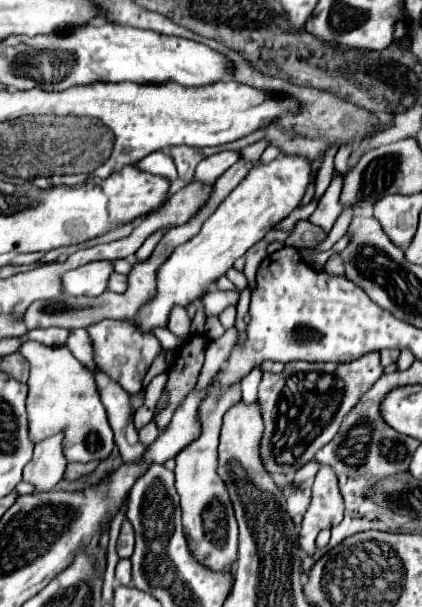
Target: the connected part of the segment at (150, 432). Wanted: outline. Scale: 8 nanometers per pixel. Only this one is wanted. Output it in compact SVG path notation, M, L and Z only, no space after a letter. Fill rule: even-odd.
M150 422L150 424L146 424L146 426L140 430L138 438L140 438L140 442L142 442L142 444L146 444L146 446L148 446L148 444L152 444L152 442L158 438L158 434L160 434L160 432L158 432L158 428L154 426L154 422Z

